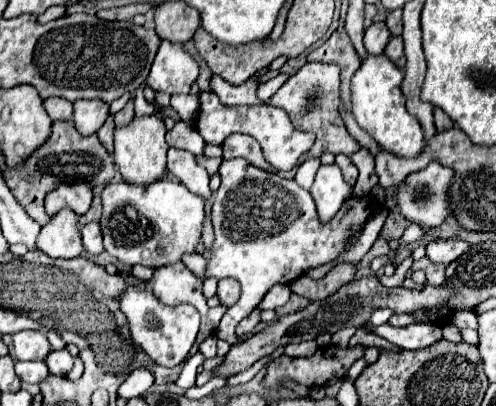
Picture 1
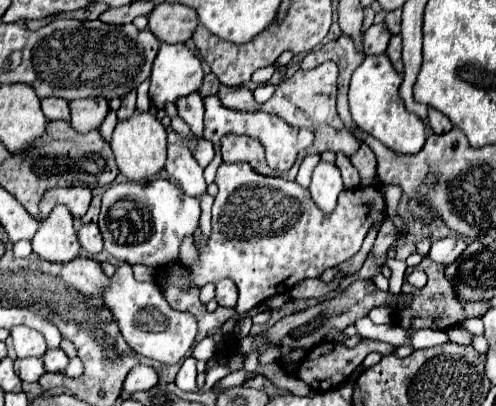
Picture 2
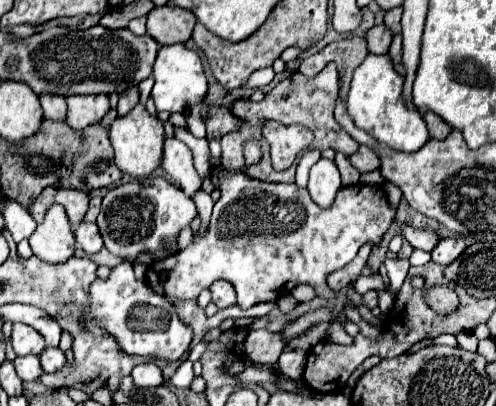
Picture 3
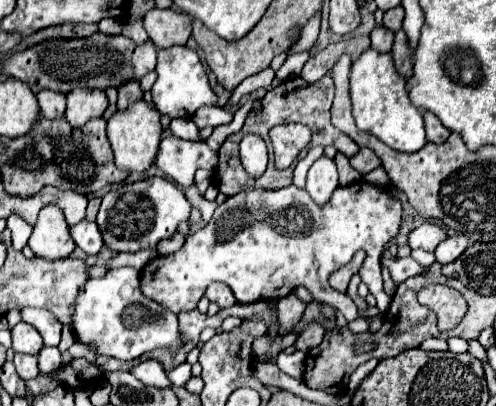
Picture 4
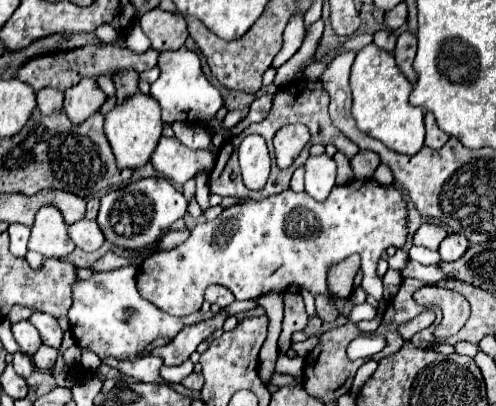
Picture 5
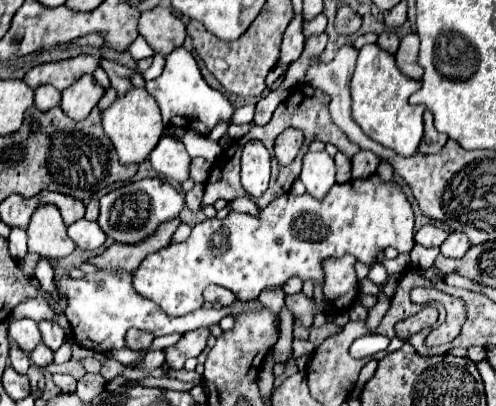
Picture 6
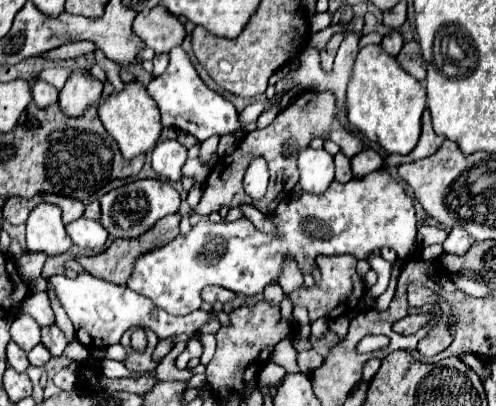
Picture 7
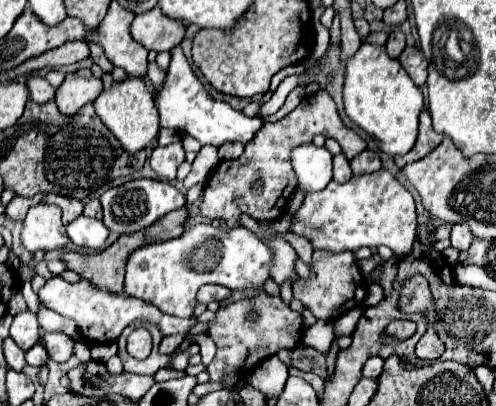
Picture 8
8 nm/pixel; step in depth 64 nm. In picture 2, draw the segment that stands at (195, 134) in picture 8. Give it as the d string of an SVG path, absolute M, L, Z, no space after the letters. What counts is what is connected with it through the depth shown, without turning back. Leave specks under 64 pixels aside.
M162 44L150 80L150 98L156 108L164 108L198 92L204 72L200 60L184 44Z

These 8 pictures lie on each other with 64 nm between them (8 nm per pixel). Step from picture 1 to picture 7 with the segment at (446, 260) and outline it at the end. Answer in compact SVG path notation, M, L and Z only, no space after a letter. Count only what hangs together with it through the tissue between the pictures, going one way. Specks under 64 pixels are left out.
M462 226L452 228L452 232L448 234L446 242L444 242L444 252L446 254L464 254L468 252L468 248L472 246L472 238L468 236L468 232Z

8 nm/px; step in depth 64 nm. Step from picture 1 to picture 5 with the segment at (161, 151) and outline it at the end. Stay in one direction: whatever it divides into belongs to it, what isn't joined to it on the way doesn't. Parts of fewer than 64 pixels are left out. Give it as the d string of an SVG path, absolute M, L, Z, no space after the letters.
M136 92L122 104L116 104L106 116L104 116L104 132L112 144L112 150L116 154L118 168L142 168L150 154L154 152L160 136L162 136L162 118L160 118L160 106L152 96L146 96L142 92Z

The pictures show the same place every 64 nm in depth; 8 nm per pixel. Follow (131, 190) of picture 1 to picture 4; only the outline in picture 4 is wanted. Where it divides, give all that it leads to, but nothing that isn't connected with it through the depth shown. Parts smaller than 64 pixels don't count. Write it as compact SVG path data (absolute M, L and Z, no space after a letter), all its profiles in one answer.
M152 176L146 180L134 182L134 184L124 184L118 190L108 192L102 198L102 206L100 206L96 224L104 236L104 242L110 246L112 252L138 252L142 248L156 248L156 244L162 238L170 238L176 232L176 226L182 220L190 218L190 210L192 210L192 206L180 188L176 188L170 180L166 180L162 176Z

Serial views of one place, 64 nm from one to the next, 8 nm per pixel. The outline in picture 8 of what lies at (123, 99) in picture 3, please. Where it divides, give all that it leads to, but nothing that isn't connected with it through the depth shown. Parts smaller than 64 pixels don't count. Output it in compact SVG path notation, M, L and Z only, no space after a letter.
M88 40L88 46L90 46L90 58L94 60L94 64L98 64L104 72L112 72L112 64L110 64L110 60L104 56L104 50L96 44L96 42L90 42Z

